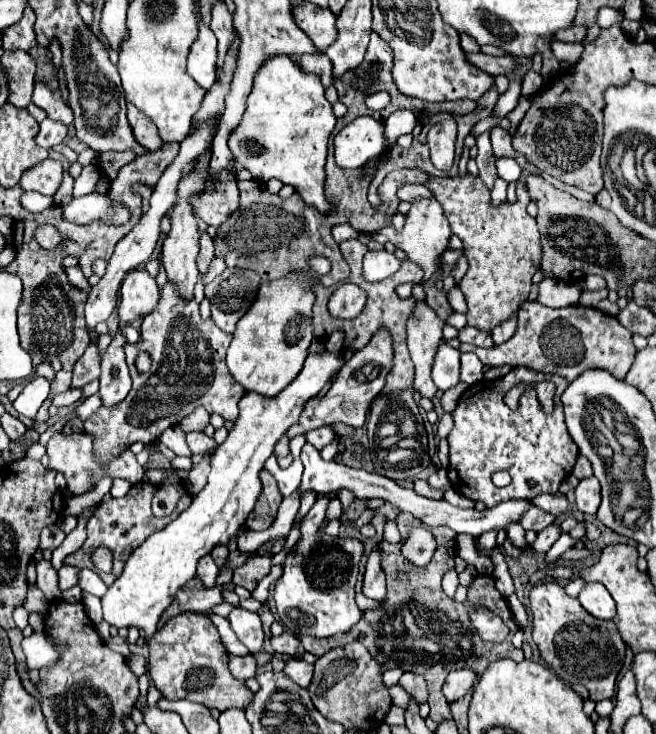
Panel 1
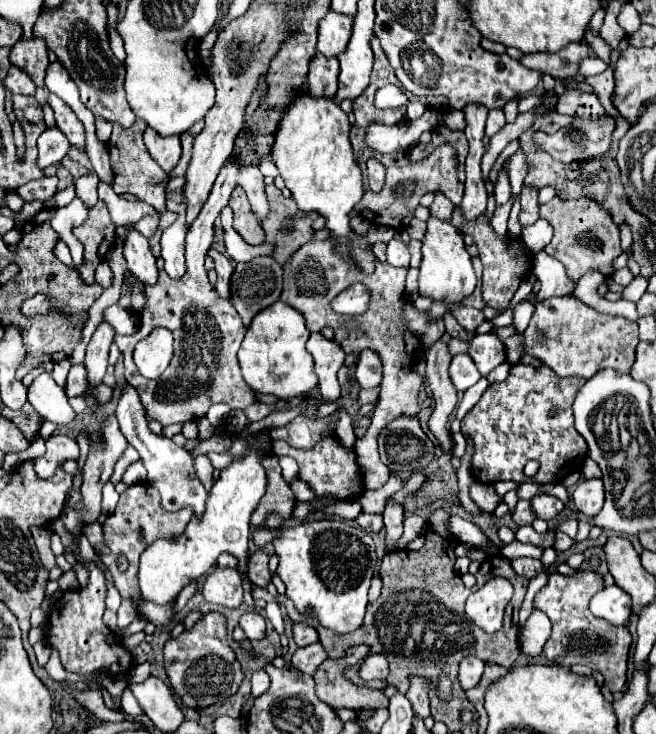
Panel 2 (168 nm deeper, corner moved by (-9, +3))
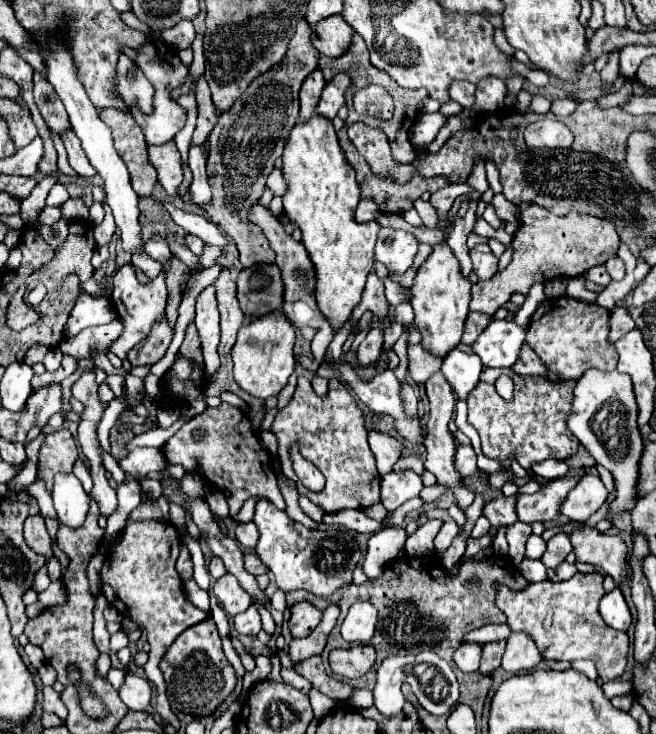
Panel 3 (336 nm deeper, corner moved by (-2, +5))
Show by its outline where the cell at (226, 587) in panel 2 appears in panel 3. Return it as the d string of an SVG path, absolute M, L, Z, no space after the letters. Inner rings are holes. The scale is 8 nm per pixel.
M226 573L222 579L218 579L214 583L212 591L218 597L218 603L222 605L222 609L232 617L246 611L252 605L250 595L246 595L246 591L240 587L238 579L234 579L234 575L230 575L230 573Z

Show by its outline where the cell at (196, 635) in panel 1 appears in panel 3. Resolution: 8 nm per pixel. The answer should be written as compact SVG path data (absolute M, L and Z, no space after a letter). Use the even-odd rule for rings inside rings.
M210 617L178 635L178 639L170 645L170 651L166 651L160 669L166 679L166 695L170 707L194 717L212 715L236 687L234 667L228 663L222 651L216 623Z

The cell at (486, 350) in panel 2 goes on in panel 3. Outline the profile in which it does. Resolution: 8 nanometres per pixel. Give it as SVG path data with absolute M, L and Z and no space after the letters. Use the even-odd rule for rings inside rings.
M492 321L476 339L476 343L472 345L474 353L480 355L482 365L484 367L502 367L502 369L510 369L520 355L520 349L524 345L526 339L526 325L516 325L514 321Z

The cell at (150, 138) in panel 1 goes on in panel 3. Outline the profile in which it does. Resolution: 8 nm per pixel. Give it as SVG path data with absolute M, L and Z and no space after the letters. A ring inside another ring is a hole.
M170 141L164 145L150 145L148 155L150 155L150 163L158 171L158 183L164 187L164 191L170 197L178 197L178 187L184 175L182 175L182 161L176 143Z

